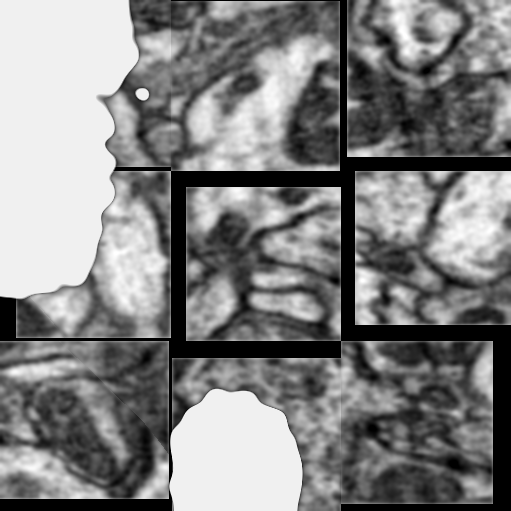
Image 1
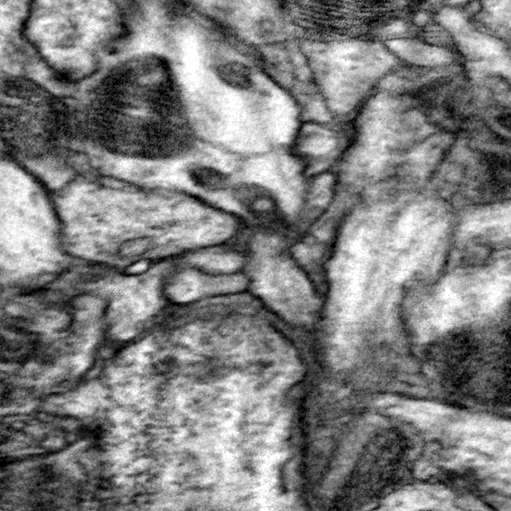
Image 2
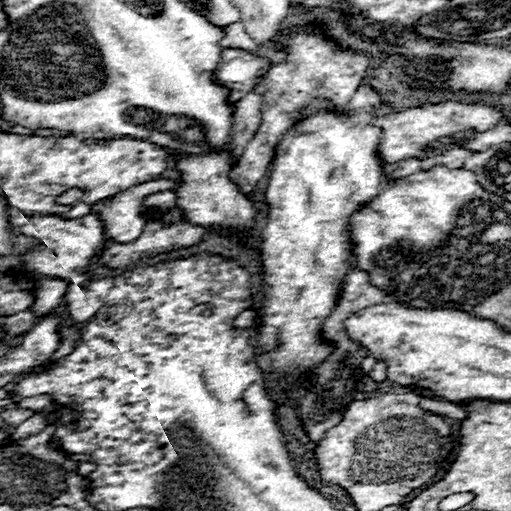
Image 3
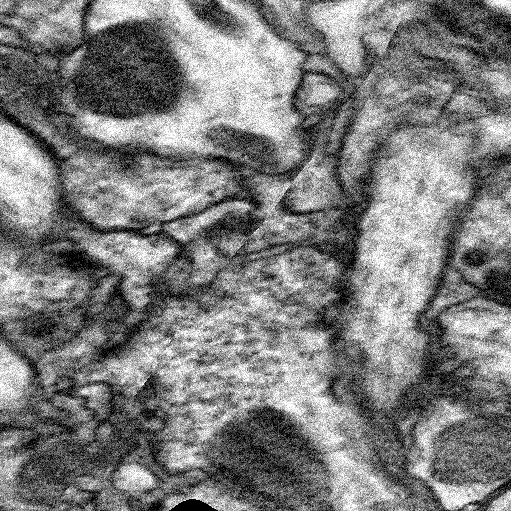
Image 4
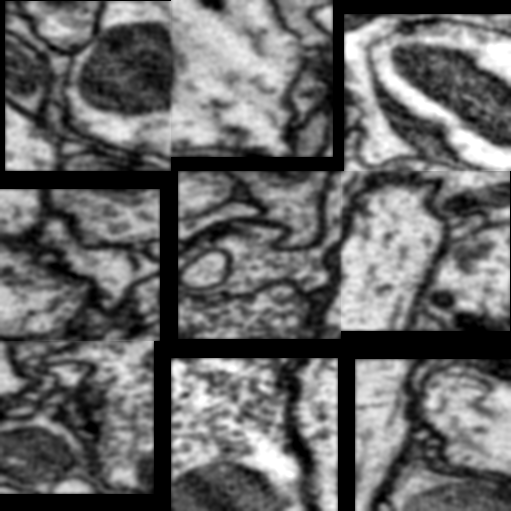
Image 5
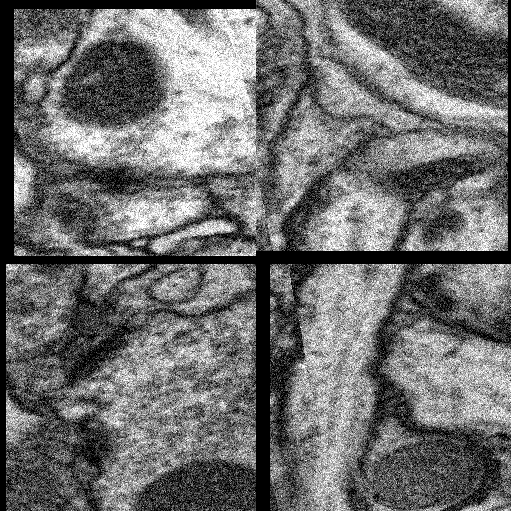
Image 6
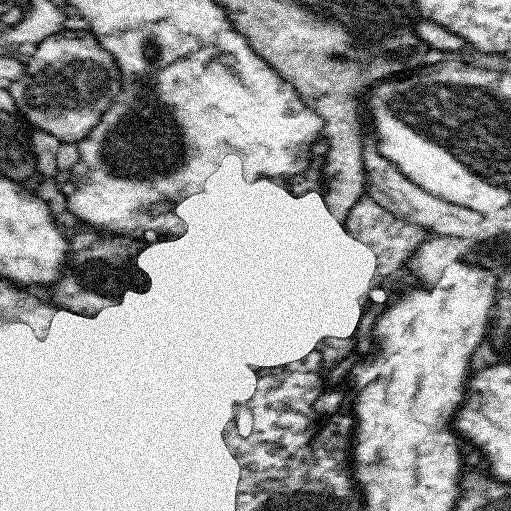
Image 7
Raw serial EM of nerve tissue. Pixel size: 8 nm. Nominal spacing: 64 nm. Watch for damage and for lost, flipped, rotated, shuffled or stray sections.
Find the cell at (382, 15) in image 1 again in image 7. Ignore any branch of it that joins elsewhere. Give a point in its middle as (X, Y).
(68, 83)

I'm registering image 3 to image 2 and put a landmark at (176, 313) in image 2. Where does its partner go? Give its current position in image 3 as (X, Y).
(121, 251)

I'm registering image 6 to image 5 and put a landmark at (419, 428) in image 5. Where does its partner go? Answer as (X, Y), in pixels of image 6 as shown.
(389, 385)

